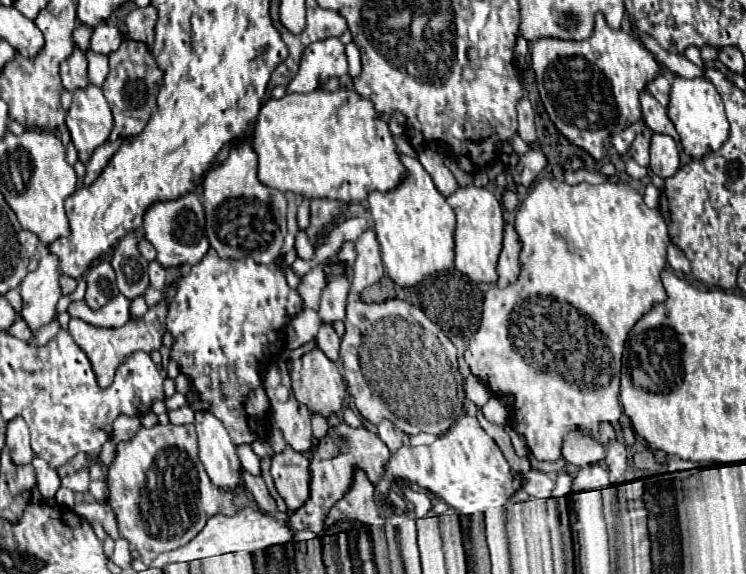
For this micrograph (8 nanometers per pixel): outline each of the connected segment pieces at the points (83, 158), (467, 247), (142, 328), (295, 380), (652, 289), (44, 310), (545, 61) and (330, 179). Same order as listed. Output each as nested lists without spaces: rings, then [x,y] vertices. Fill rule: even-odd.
[[[88,86],[74,92],[72,106],[66,114],[66,126],[78,150],[80,162],[88,162],[92,152],[102,146],[112,132],[112,112],[102,88]]]
[[[478,186],[458,188],[452,196],[448,196],[448,204],[456,212],[456,268],[466,274],[474,284],[492,284],[498,280],[496,266],[498,256],[502,252],[502,236],[504,236],[504,218],[502,218],[502,204],[500,200],[488,190]]]
[[[168,288],[164,292],[164,298],[162,300],[162,318],[160,318],[160,304],[156,304],[154,308],[150,308],[140,320],[138,320],[138,326],[136,326],[136,318],[130,318],[124,326],[120,328],[98,328],[98,326],[92,326],[92,324],[86,324],[78,318],[72,318],[70,320],[70,328],[68,332],[72,334],[74,342],[86,352],[88,360],[92,362],[92,368],[94,368],[94,374],[96,374],[96,380],[100,384],[100,388],[108,388],[114,380],[114,372],[118,368],[118,364],[122,364],[122,360],[126,356],[130,356],[132,352],[138,352],[138,350],[144,350],[144,352],[152,352],[152,350],[158,350],[160,344],[162,344],[162,336],[166,332],[164,328],[164,316],[166,316],[166,308],[168,308]]]
[[[314,348],[312,352],[304,354],[300,360],[294,360],[290,364],[290,376],[292,376],[292,392],[296,400],[306,404],[310,414],[320,414],[328,418],[330,414],[342,410],[342,400],[346,396],[346,382],[342,380],[338,364],[328,360],[324,352],[320,352],[320,348]]]
[[[542,178],[526,196],[526,200],[520,204],[516,212],[516,232],[522,240],[522,252],[520,252],[520,276],[514,284],[506,288],[490,286],[486,296],[484,296],[484,312],[482,312],[482,324],[480,328],[472,334],[468,348],[464,352],[464,360],[470,366],[470,372],[482,380],[482,384],[490,390],[490,394],[512,394],[516,402],[516,412],[514,412],[514,428],[526,438],[526,444],[536,460],[546,460],[546,462],[556,462],[560,458],[560,448],[564,436],[570,432],[568,428],[578,428],[584,426],[590,436],[598,438],[598,424],[602,420],[608,420],[610,424],[618,422],[622,408],[618,402],[620,394],[620,360],[622,352],[626,346],[628,332],[632,326],[652,310],[656,302],[666,300],[666,290],[660,280],[660,272],[666,268],[666,248],[670,244],[668,238],[668,228],[662,218],[662,214],[656,208],[648,208],[642,200],[642,196],[630,188],[628,184],[622,182],[602,182],[598,186],[592,186],[588,182],[582,182],[578,186],[570,186],[566,182],[554,180],[554,178]],[[534,296],[554,296],[556,300],[562,300],[574,308],[556,308],[556,326],[550,326],[546,310],[516,310],[516,304],[522,300],[530,300]]]
[[[44,254],[38,268],[28,272],[28,276],[22,280],[20,294],[24,300],[24,310],[20,316],[30,328],[38,328],[54,320],[56,304],[62,298],[60,276],[62,272],[58,268],[58,258],[54,254]]]
[[[602,12],[596,16],[596,32],[584,42],[558,38],[536,40],[532,68],[542,104],[554,126],[596,160],[602,158],[602,144],[608,140],[600,138],[600,128],[614,134],[642,120],[638,98],[646,84],[662,72],[660,62],[640,38],[632,32],[610,28]]]
[[[314,90],[308,94],[286,94],[280,100],[268,100],[260,108],[250,138],[258,154],[258,180],[280,192],[290,190],[308,198],[364,202],[370,192],[390,192],[406,178],[406,168],[400,162],[400,152],[396,150],[388,122],[380,118],[372,100],[360,96],[356,90]]]

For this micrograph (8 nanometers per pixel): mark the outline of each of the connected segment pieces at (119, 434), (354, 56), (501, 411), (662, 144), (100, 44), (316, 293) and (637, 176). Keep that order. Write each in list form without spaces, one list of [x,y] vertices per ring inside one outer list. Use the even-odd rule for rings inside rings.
[[[118,416],[114,422],[114,432],[112,432],[112,440],[114,442],[122,442],[122,440],[130,440],[136,436],[136,432],[140,430],[140,420],[136,416]]]
[[[354,42],[346,46],[346,56],[348,56],[348,66],[350,66],[348,74],[350,74],[352,78],[360,76],[360,72],[362,72],[362,64],[360,64],[360,52],[358,52],[358,48],[356,48],[356,44],[354,44]]]
[[[494,396],[482,406],[482,414],[486,416],[486,420],[490,420],[494,424],[506,424],[508,422],[508,412],[506,412],[504,404]]]
[[[654,134],[650,144],[650,170],[660,178],[670,178],[680,166],[678,146],[670,136]]]
[[[100,24],[94,28],[94,34],[92,34],[92,46],[90,50],[96,52],[96,54],[112,54],[120,48],[122,44],[122,36],[120,36],[120,30],[112,24]]]
[[[318,264],[314,270],[310,270],[306,276],[302,276],[300,286],[296,288],[304,300],[304,308],[312,308],[318,310],[318,302],[320,302],[320,292],[326,284],[324,280],[324,264]]]
[[[628,158],[625,164],[626,173],[634,180],[640,180],[648,174],[647,167],[640,166],[632,158]]]

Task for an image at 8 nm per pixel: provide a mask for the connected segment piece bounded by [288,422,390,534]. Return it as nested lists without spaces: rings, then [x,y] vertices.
[[[342,422],[336,428],[328,430],[328,434],[320,440],[318,448],[314,450],[314,456],[310,462],[310,470],[312,470],[310,500],[302,508],[298,508],[296,512],[290,514],[288,524],[294,530],[312,530],[314,534],[318,534],[322,530],[322,524],[324,524],[332,504],[336,504],[342,498],[348,484],[352,482],[354,468],[356,466],[364,468],[368,474],[368,480],[372,484],[378,484],[380,476],[384,474],[388,456],[390,456],[388,446],[374,432],[370,432],[366,428],[352,428],[346,422]]]

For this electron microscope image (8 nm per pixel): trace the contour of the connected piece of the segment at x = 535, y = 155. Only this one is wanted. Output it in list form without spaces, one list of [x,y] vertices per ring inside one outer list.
[[[528,150],[526,154],[520,156],[520,162],[516,166],[508,168],[508,172],[516,184],[530,188],[536,176],[544,168],[546,168],[546,156],[542,154],[542,150]]]

